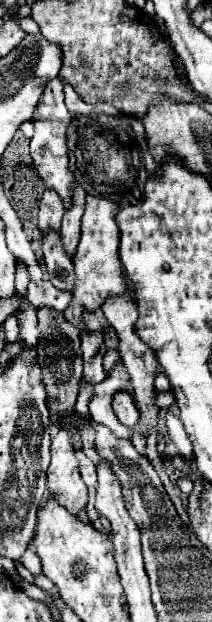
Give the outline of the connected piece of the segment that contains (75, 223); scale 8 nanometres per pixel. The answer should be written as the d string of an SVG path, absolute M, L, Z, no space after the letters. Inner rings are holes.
M74 185L74 207L64 213L62 229L60 229L60 237L64 241L64 251L68 253L68 257L74 257L76 245L80 241L80 219L84 213L84 201L86 201L84 189L80 185Z

